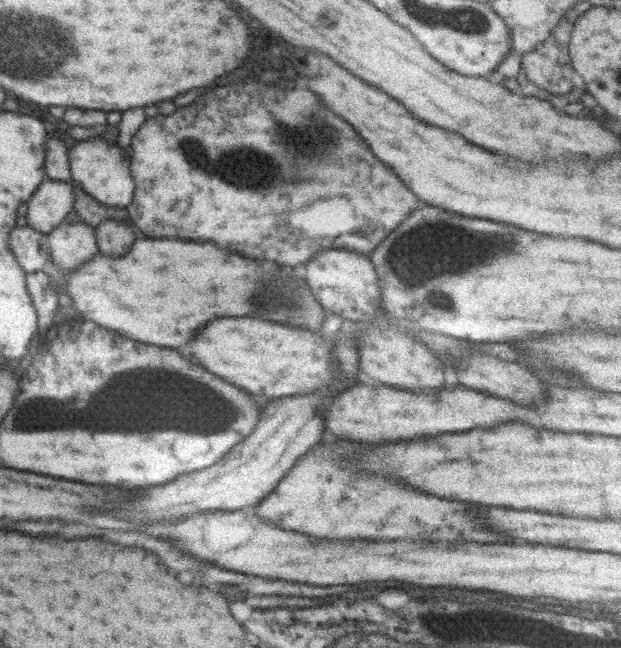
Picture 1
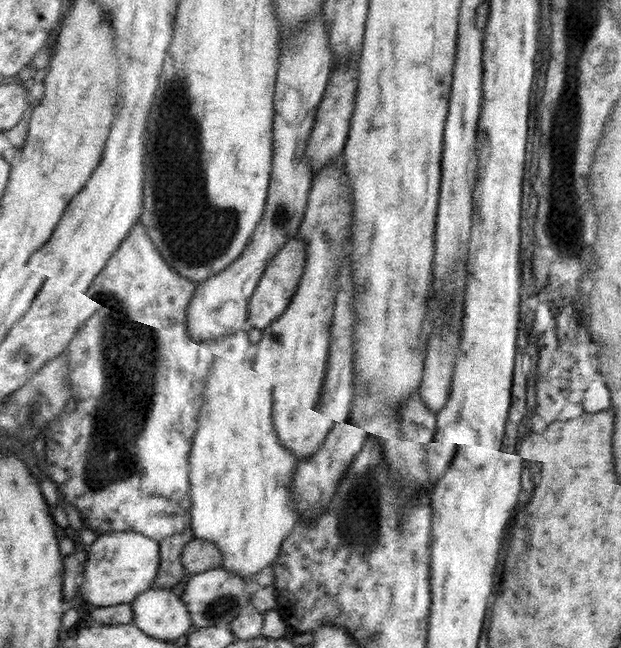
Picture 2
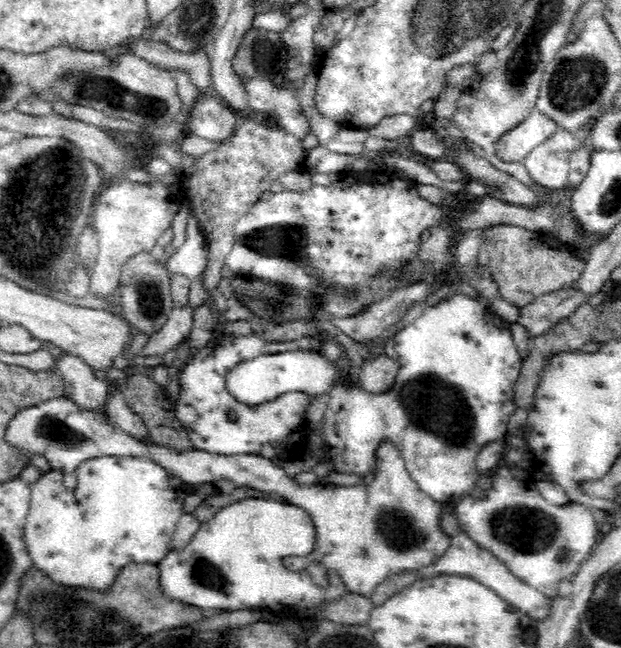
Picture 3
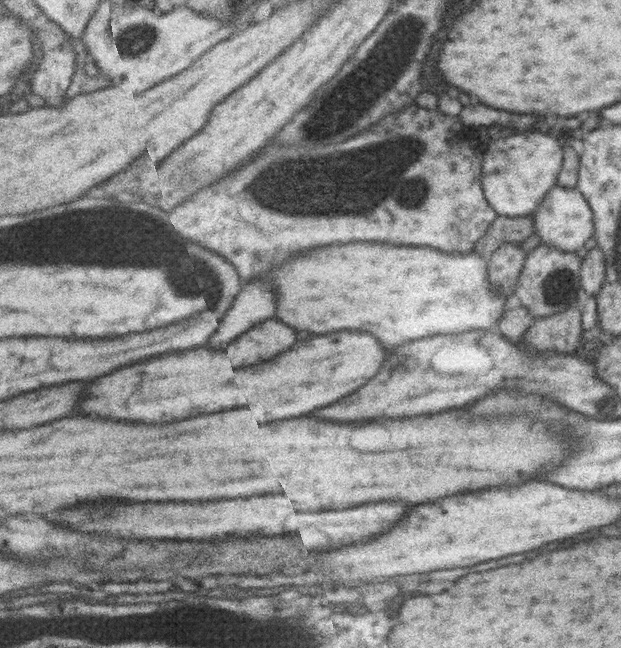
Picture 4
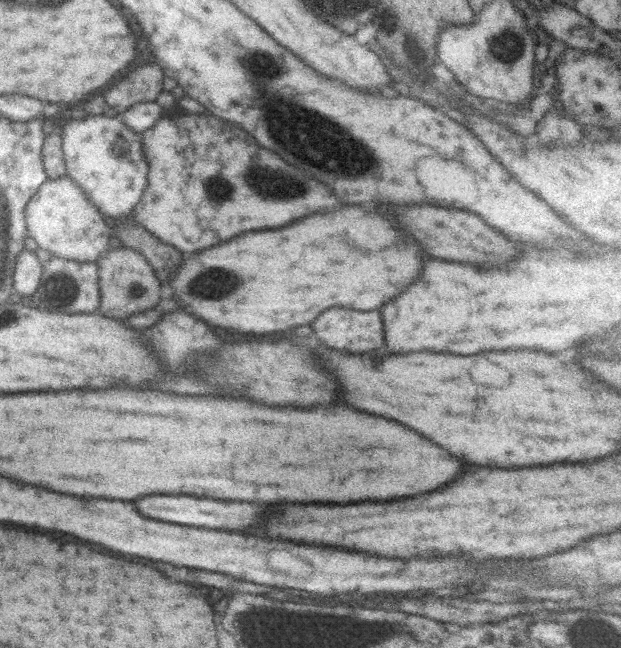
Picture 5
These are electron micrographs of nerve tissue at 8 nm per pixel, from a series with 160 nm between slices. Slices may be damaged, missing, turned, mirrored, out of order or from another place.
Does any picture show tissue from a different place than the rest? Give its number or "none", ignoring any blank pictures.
3

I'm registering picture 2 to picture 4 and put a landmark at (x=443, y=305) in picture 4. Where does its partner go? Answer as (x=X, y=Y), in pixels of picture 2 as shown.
(x=250, y=490)

